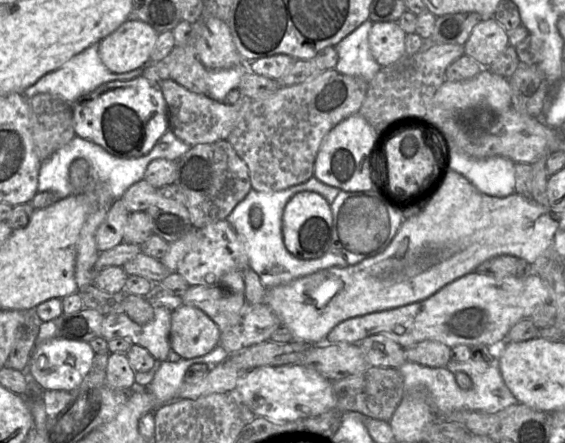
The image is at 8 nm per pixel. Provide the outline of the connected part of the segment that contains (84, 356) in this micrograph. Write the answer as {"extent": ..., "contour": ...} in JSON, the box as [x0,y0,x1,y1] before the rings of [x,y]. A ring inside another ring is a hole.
{"extent":[28,338,95,390],"contour":[[[52,338],[38,345],[31,354],[28,371],[45,390],[77,389],[89,373],[95,352],[89,342]]]}

